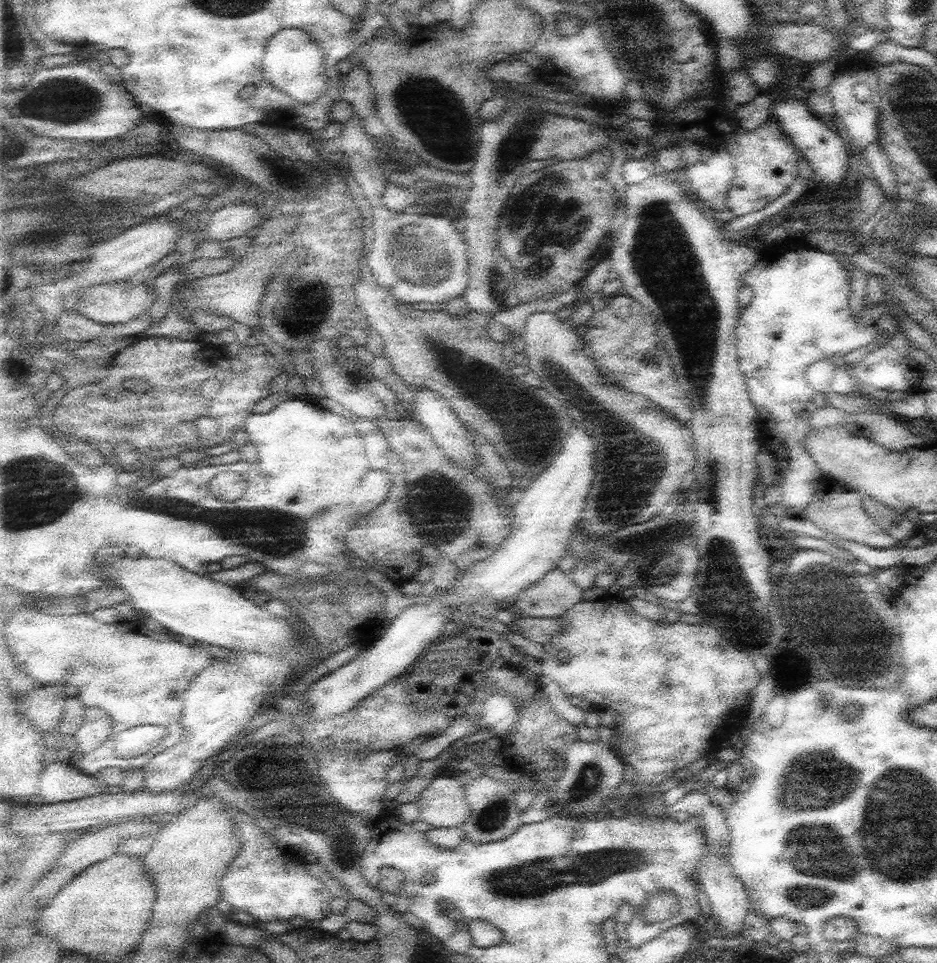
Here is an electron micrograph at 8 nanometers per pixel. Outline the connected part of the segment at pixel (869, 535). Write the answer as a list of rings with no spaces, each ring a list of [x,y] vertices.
[[[821,477],[812,501],[804,511],[804,518],[810,518],[814,524],[824,528],[826,532],[836,534],[840,539],[852,539],[872,548],[890,548],[898,544],[896,538],[888,534],[884,528],[875,523],[874,517],[868,514],[862,503],[862,496],[854,493],[844,483]]]

